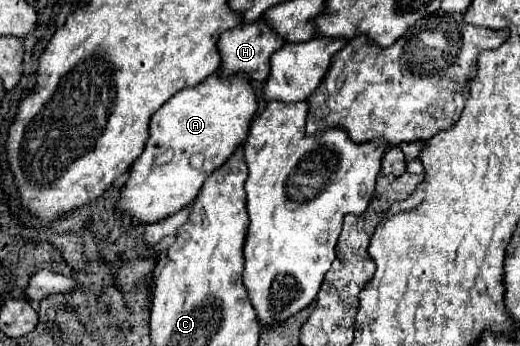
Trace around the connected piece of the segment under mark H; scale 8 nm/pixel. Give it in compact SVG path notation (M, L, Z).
M262 19L228 29L220 35L220 43L218 43L218 49L222 55L220 73L222 75L246 73L252 81L266 81L266 77L270 75L270 55L278 51L282 45L284 45L284 39L280 39L280 35L276 35L276 31L272 31L272 27L268 27L268 23L264 23Z

